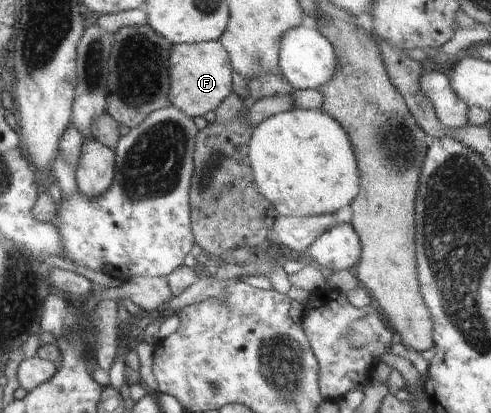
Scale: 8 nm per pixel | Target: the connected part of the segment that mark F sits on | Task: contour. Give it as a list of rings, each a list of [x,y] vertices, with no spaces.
[[[207,41],[193,44],[173,44],[169,53],[170,89],[167,91],[169,101],[177,109],[185,111],[189,117],[203,117],[208,112],[215,112],[217,107],[234,92],[233,69],[227,49],[219,41]]]

